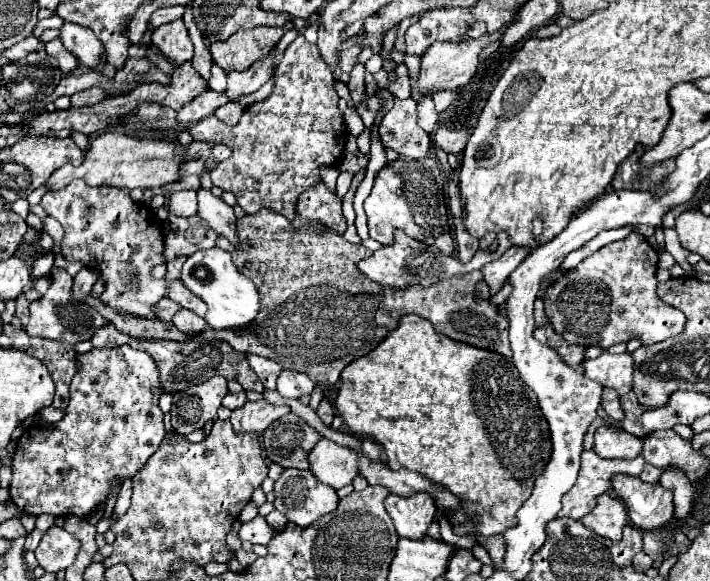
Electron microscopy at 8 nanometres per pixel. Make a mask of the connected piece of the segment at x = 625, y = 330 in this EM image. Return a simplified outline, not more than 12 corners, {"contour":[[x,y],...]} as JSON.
{"contour":[[642,234],[544,292],[570,344],[654,344],[684,330]]}

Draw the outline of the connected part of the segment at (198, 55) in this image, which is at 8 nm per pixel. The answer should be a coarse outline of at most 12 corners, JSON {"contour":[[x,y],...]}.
{"contour":[[190,30],[194,42],[192,68],[208,80],[212,58],[200,30]]}

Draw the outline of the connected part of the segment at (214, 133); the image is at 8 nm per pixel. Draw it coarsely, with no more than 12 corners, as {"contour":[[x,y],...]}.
{"contour":[[298,36],[272,94],[236,126],[206,116],[198,142],[246,214],[296,218],[318,166],[348,138],[334,74]]}

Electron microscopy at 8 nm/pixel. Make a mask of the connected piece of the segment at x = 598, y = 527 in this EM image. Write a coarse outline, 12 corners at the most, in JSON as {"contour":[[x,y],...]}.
{"contour":[[600,494],[582,518],[598,536],[620,540],[628,524],[624,504]]}

